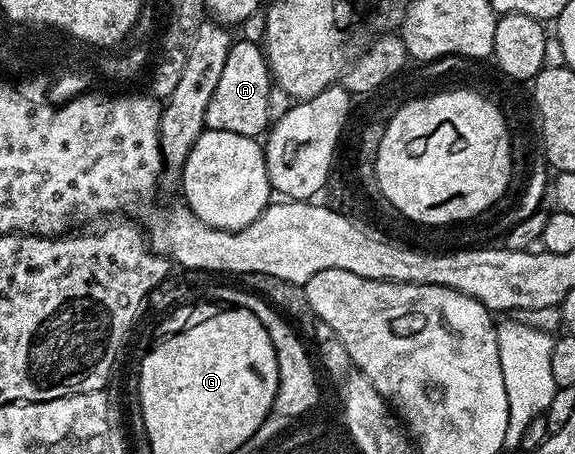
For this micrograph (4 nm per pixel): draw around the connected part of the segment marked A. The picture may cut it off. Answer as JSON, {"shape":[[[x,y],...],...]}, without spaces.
{"shape":[[[239,39],[232,43],[221,70],[221,79],[217,81],[217,90],[213,90],[213,98],[209,98],[206,127],[210,131],[252,138],[262,137],[268,131],[272,119],[269,90],[273,86],[273,77],[267,67],[264,49],[256,41],[255,44],[251,40]]]}

